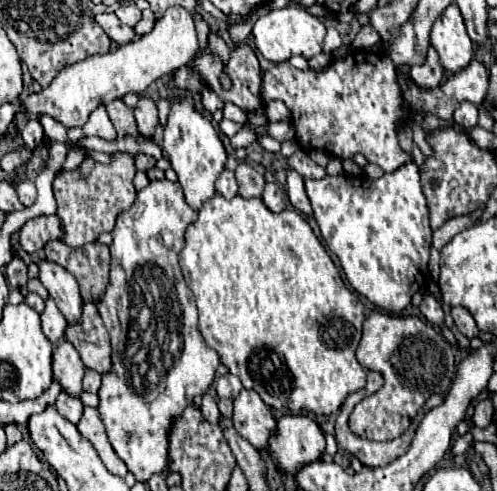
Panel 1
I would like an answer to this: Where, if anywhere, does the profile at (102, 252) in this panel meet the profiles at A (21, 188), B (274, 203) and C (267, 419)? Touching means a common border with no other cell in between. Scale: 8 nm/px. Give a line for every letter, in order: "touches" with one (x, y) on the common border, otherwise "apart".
A: apart
B: apart
C: apart

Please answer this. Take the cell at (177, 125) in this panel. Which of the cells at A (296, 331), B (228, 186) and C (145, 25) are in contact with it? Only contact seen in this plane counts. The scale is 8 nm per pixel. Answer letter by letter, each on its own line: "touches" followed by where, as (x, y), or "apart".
A: touches (207, 200)
B: touches (216, 180)
C: apart

